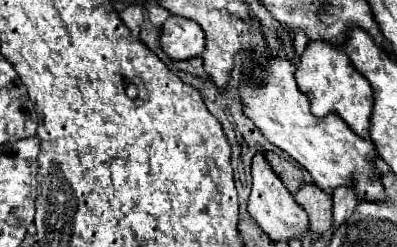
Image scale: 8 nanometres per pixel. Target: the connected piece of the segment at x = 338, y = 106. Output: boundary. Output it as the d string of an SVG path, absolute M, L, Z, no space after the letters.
M311 40L305 46L305 52L301 54L295 78L297 78L299 90L307 94L307 98L311 100L311 112L315 116L325 116L329 112L335 112L359 136L363 134L363 130L369 128L369 116L373 110L371 86L355 70L349 56L341 48L333 46L331 42Z

